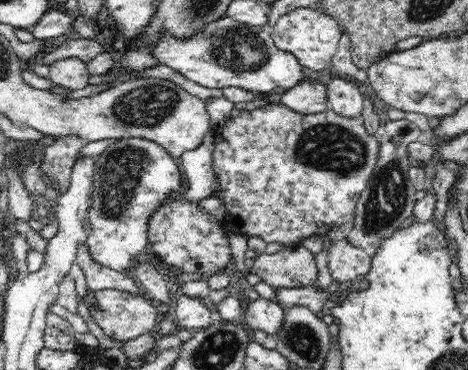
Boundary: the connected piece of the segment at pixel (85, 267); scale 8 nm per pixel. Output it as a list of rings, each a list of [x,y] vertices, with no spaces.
[[[86,244],[78,247],[76,264],[82,268],[84,276],[86,276],[87,287],[91,290],[117,289],[118,291],[126,291],[135,296],[140,294],[138,285],[132,279],[128,279],[123,273],[113,271],[104,265],[99,265],[92,259]]]

